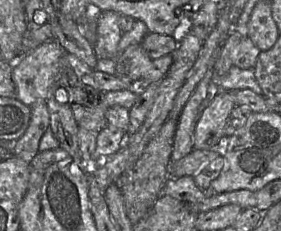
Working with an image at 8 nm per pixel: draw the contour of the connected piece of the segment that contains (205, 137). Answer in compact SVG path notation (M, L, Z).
M220 91L208 107L204 110L201 118L199 119L193 138L193 149L194 150L214 150L218 151L222 148L222 143L227 140L228 137L225 136L225 127L227 120L236 107L233 100L231 91Z

